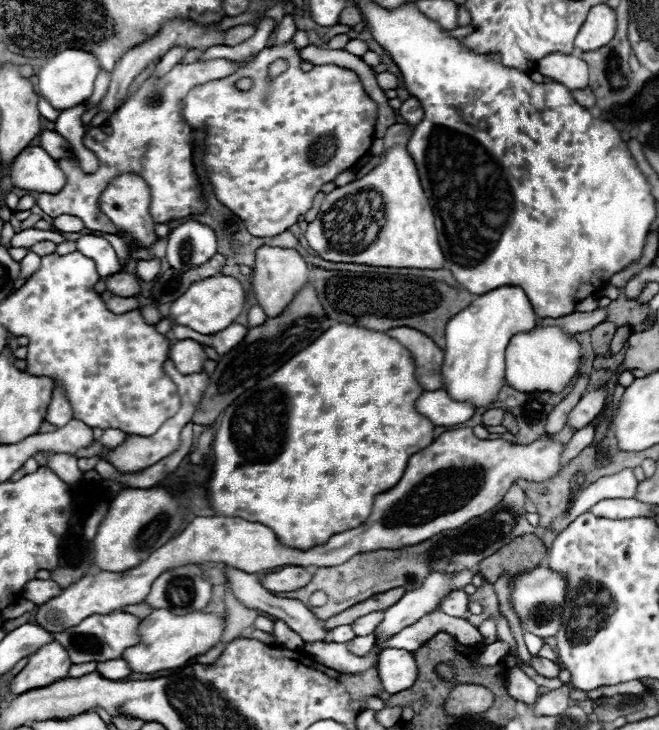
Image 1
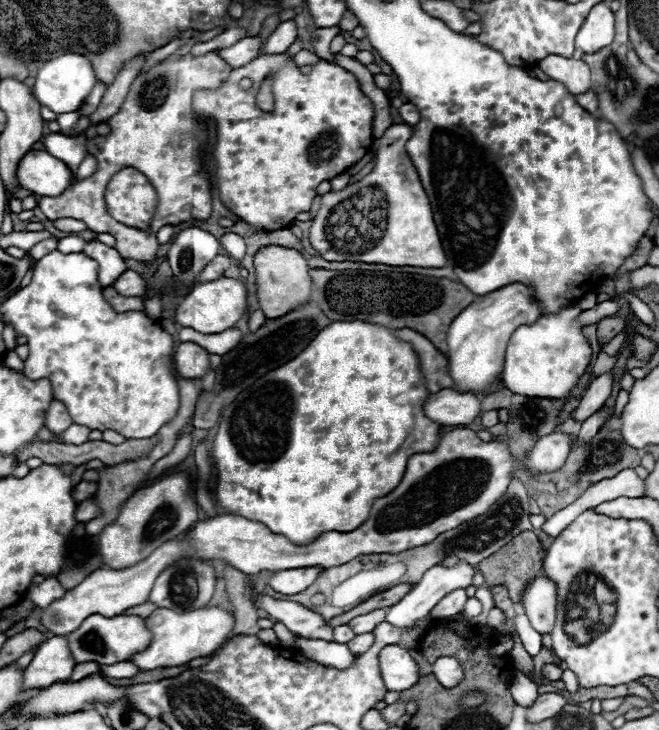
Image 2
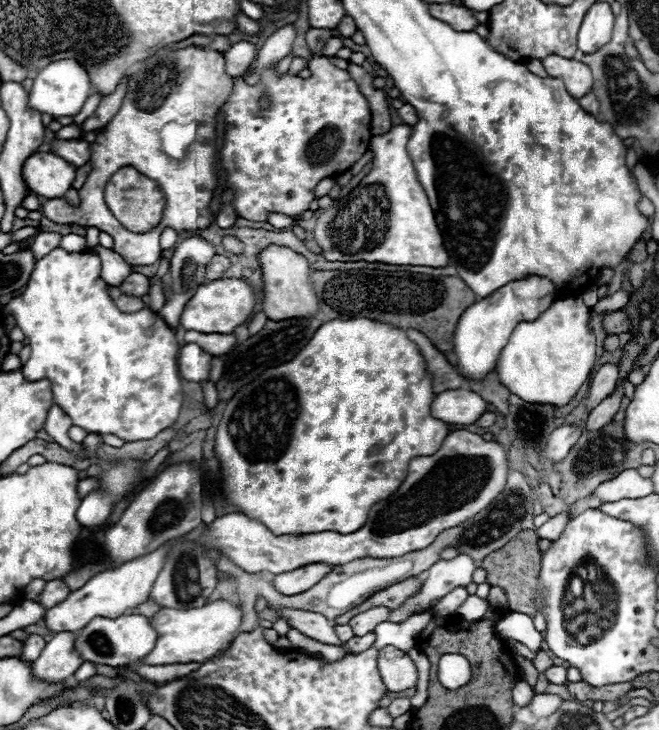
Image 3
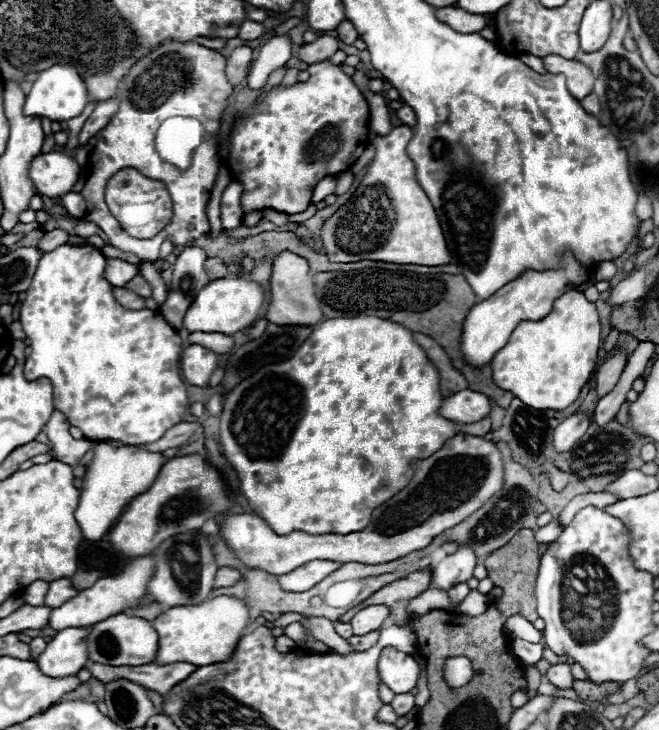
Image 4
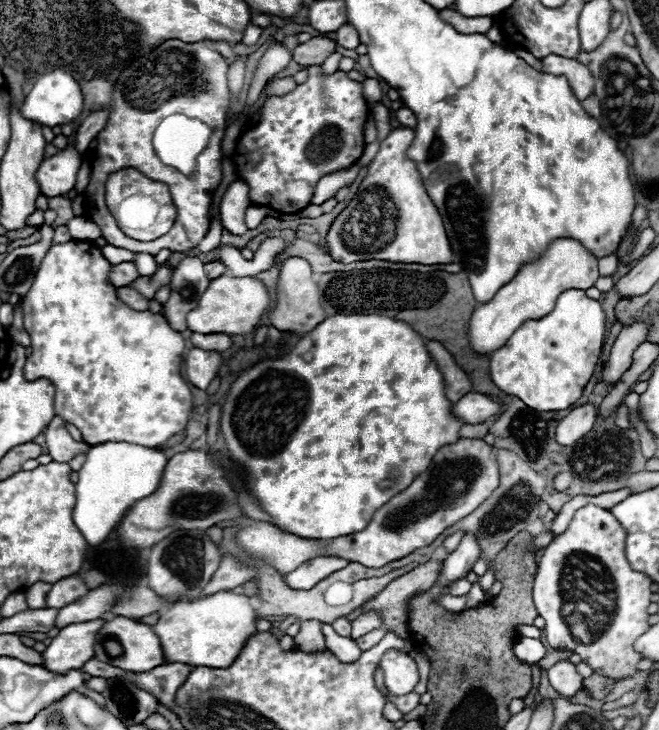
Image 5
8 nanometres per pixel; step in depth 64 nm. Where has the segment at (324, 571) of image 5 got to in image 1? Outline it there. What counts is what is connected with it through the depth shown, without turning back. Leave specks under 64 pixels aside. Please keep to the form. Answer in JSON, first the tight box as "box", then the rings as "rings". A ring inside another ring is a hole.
{"box":[262,566,312,592],"rings":[[[286,566],[282,570],[270,572],[262,578],[262,586],[270,592],[294,592],[306,586],[312,580],[312,568],[302,566]]]}

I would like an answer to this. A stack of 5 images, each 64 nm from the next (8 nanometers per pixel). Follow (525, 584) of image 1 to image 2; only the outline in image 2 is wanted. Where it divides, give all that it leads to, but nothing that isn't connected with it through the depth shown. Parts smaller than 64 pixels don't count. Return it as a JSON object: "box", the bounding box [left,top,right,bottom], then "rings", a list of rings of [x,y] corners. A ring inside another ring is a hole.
{"box":[524,576,556,634],"rings":[[[538,576],[524,594],[524,614],[536,632],[548,634],[554,626],[556,612],[556,584],[546,576]]]}

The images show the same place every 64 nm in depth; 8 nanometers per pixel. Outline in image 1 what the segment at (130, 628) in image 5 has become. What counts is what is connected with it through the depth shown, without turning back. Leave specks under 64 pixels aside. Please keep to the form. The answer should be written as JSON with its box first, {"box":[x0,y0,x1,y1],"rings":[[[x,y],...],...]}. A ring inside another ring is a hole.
{"box":[54,612,140,664],"rings":[[[112,612],[112,614],[92,614],[90,618],[84,618],[78,626],[72,626],[64,632],[54,634],[54,638],[68,650],[68,656],[74,664],[80,662],[108,662],[122,658],[124,650],[130,646],[136,646],[140,642],[138,638],[138,626],[140,620],[126,612]]]}

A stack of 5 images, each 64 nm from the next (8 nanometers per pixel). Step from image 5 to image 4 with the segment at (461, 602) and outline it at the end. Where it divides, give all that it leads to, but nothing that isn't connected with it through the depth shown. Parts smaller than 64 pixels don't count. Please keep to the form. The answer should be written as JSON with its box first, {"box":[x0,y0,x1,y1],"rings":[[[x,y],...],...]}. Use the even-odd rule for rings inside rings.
{"box":[408,590,458,614],"rings":[[[426,590],[424,594],[416,596],[410,604],[408,604],[408,612],[410,614],[424,614],[430,608],[446,608],[446,610],[454,610],[458,608],[458,602],[450,602],[448,594],[442,590]]]}

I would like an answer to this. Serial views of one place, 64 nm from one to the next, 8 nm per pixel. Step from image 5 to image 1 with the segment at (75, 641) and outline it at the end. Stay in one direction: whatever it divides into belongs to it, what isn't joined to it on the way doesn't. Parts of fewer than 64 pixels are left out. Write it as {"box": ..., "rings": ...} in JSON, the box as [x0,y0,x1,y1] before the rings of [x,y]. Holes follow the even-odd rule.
{"box":[10,640,72,696],"rings":[[[54,640],[30,656],[26,668],[14,676],[10,694],[18,696],[26,690],[50,686],[50,682],[68,678],[70,666],[72,662],[66,656],[66,648]]]}

